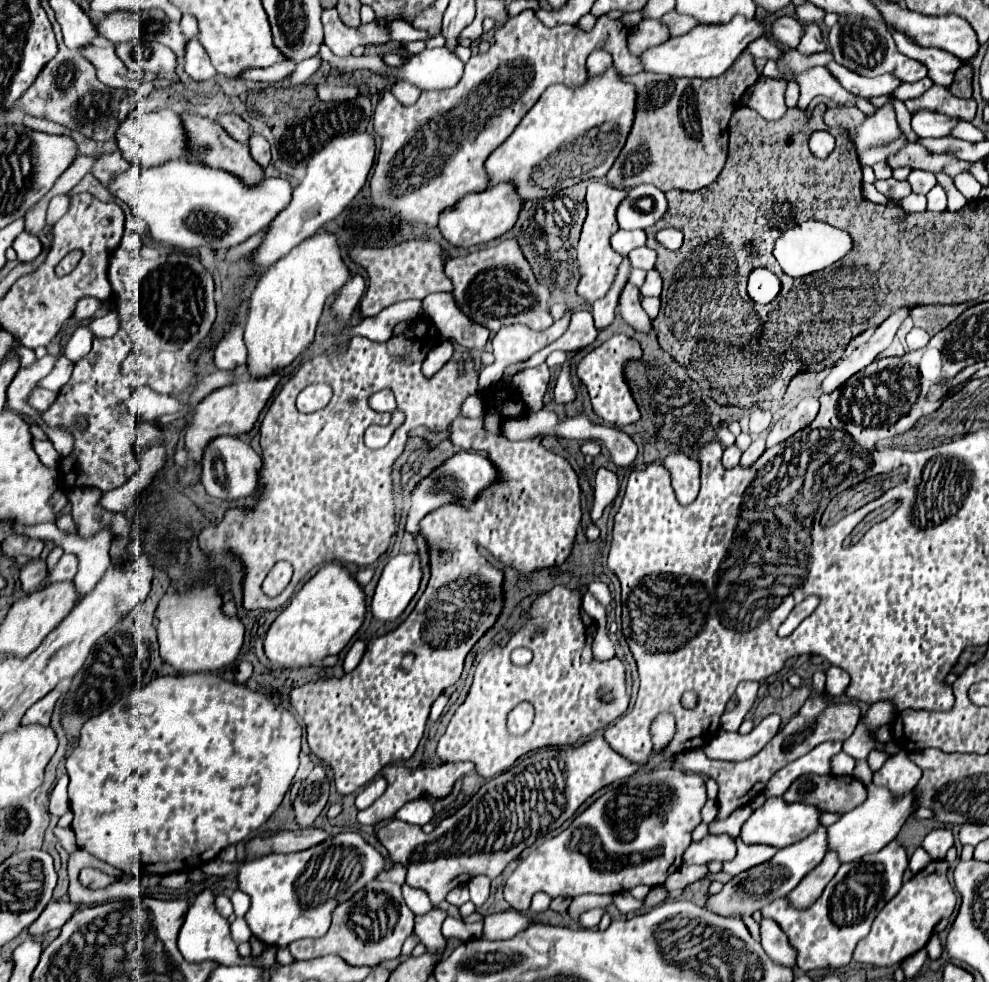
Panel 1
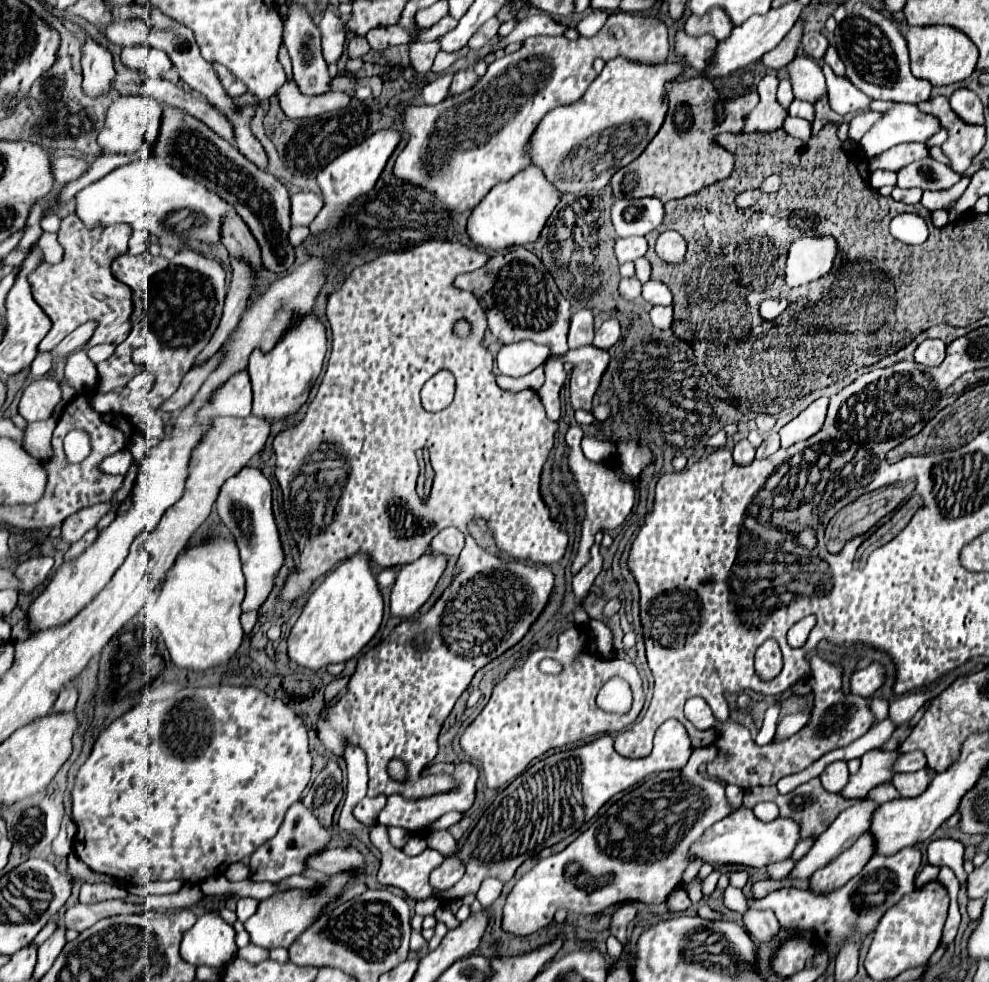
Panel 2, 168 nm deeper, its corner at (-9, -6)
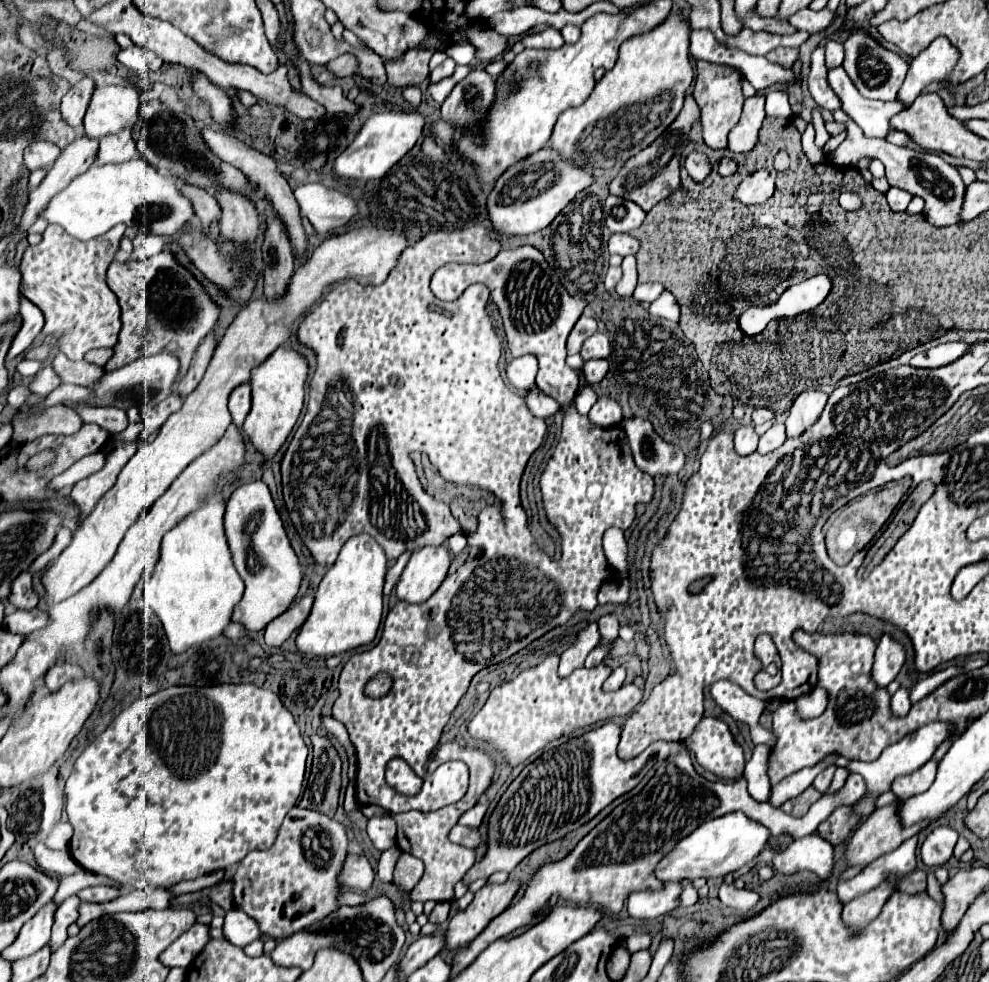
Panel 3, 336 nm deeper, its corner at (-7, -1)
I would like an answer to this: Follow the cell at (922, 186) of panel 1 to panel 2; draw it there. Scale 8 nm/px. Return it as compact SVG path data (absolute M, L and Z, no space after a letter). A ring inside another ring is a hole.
M963 176L963 178L961 178L953 188L949 188L949 190L941 190L941 192L929 192L929 190L925 190L925 192L923 192L923 198L921 198L921 204L923 204L927 210L945 208L949 202L953 202L957 196L963 194L967 182L969 182L969 176Z

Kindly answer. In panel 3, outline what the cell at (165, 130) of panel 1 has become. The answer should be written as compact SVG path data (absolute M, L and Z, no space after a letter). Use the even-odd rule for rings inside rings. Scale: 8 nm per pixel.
M105 85L97 87L91 95L83 127L85 135L101 139L109 133L117 133L123 127L131 127L137 121L139 95L133 87Z

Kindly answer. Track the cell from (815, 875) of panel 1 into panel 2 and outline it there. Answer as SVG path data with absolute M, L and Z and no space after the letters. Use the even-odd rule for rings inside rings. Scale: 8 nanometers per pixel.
M865 832L851 848L847 848L841 856L837 856L833 862L829 862L811 876L809 890L815 894L829 894L845 886L853 876L861 872L861 868L871 856L873 856L873 838L869 838L869 832Z

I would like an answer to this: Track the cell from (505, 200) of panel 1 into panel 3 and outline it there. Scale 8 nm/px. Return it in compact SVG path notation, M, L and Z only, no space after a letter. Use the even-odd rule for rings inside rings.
M543 147L531 157L511 165L499 179L487 199L487 211L495 231L501 235L531 235L545 229L579 191L595 183L589 169L581 169L571 161L565 161L557 151Z

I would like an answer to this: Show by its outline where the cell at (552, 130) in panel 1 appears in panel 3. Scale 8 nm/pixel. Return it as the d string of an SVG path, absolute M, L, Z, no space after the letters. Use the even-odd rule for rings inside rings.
M671 13L655 29L627 39L619 49L615 67L603 75L603 79L595 85L591 97L583 105L571 107L559 115L549 147L559 151L563 159L573 159L573 163L579 167L589 165L595 169L611 169L617 163L623 165L635 153L649 147L677 119L679 111L683 109L687 89L693 81L693 67L689 59L689 31L689 21L679 13Z

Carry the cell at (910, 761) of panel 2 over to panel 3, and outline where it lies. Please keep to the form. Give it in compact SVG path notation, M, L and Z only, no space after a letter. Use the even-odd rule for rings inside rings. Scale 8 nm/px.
M933 721L933 723L929 723L929 725L923 725L921 729L905 735L901 741L885 747L885 751L881 753L881 757L879 757L877 761L871 761L871 763L853 761L853 763L849 763L849 765L847 765L849 773L859 773L859 775L863 775L863 779L865 779L865 783L867 783L867 789L869 789L869 795L867 795L863 801L859 801L857 805L853 805L853 807L855 807L855 813L859 813L859 815L863 815L863 817L869 817L869 815L873 813L875 799L877 799L883 791L889 791L889 789L891 789L891 781L893 781L895 777L913 773L915 769L923 767L923 763L927 763L927 761L933 757L933 753L937 751L937 747L939 747L943 741L947 741L951 735L955 735L955 733L957 733L955 723Z

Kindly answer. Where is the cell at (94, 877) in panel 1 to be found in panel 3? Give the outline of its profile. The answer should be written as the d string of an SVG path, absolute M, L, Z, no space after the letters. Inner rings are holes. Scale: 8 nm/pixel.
M99 885L99 887L87 887L83 891L79 891L79 899L81 901L93 901L93 903L105 903L105 901L111 901L115 897L119 897L121 893L113 887L107 887L107 885Z

